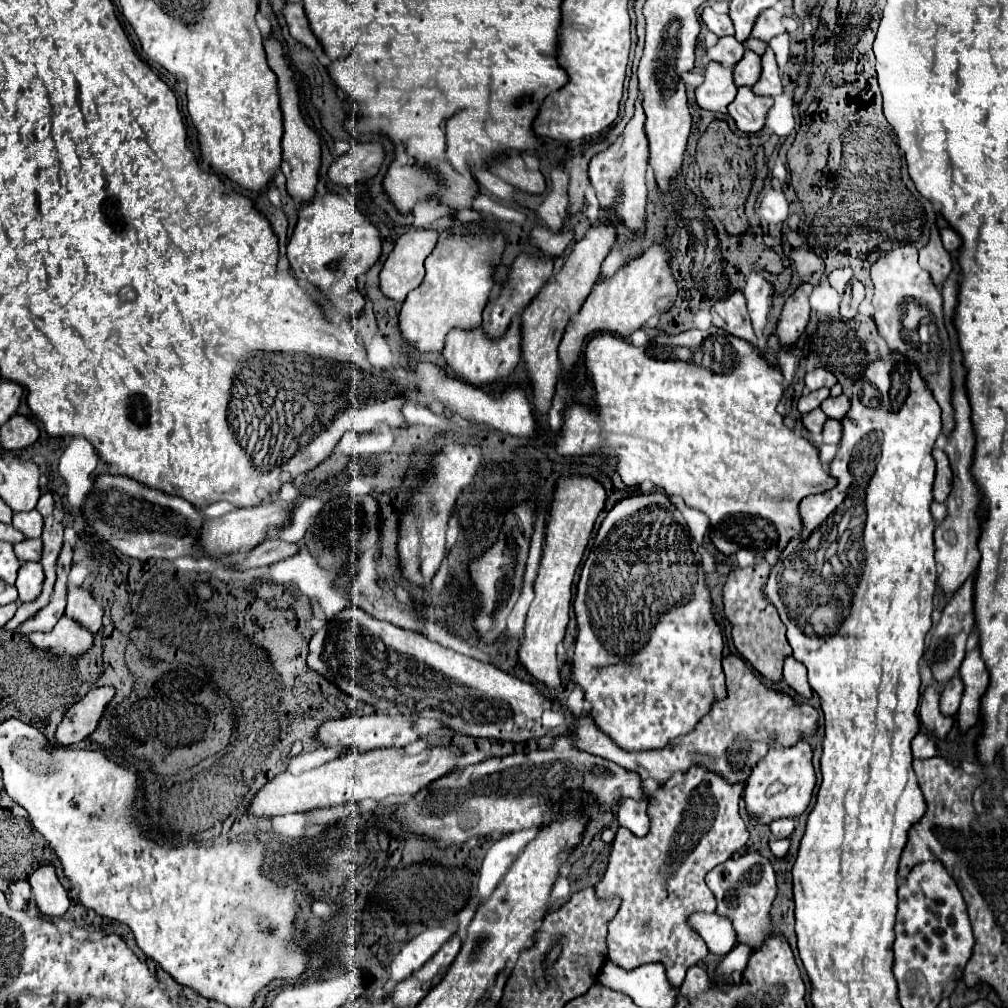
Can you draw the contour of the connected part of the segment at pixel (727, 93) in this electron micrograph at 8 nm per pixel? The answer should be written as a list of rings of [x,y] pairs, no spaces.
[[[710,61],[704,71],[704,83],[696,87],[696,101],[702,109],[726,113],[728,103],[736,97],[736,85],[732,81],[732,67]]]

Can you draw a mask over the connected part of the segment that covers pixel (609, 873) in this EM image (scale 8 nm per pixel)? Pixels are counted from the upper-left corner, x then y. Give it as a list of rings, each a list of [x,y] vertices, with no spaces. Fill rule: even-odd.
[[[690,767],[680,785],[672,789],[660,787],[652,803],[648,807],[650,831],[646,837],[636,837],[624,827],[619,827],[612,841],[612,851],[608,859],[606,873],[596,883],[594,891],[600,899],[612,899],[618,895],[622,899],[616,915],[608,923],[608,957],[622,967],[638,967],[642,963],[662,961],[666,963],[666,973],[670,975],[670,983],[682,983],[686,971],[694,967],[700,959],[708,955],[708,947],[704,939],[688,925],[688,917],[692,913],[714,913],[716,899],[708,889],[704,877],[710,869],[730,859],[730,855],[742,849],[750,837],[740,813],[738,799],[742,795],[744,783],[726,783],[720,775],[706,771],[704,767]]]

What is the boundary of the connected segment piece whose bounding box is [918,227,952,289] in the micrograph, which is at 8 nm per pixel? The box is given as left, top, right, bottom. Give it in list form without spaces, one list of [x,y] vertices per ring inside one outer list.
[[[932,227],[930,241],[928,241],[928,245],[920,251],[920,261],[918,261],[918,263],[922,265],[924,271],[930,273],[932,283],[936,285],[936,289],[942,289],[944,281],[948,279],[948,275],[950,275],[950,271],[952,271],[952,259],[950,259],[950,253],[944,251],[936,227]]]

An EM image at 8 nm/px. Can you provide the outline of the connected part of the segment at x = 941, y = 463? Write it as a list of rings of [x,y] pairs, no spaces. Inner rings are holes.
[[[934,449],[932,451],[934,459],[936,459],[936,479],[934,479],[934,501],[940,501],[944,503],[950,489],[952,489],[952,471],[950,471],[950,465],[948,465],[948,457],[942,449]]]

